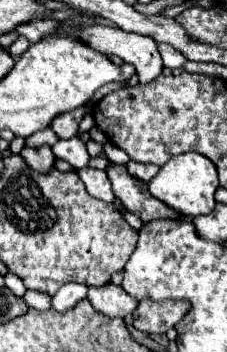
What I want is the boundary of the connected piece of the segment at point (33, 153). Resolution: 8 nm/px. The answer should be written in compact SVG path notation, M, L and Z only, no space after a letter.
M48 145L38 147L38 149L24 147L20 155L26 161L26 165L32 167L34 171L38 171L38 173L48 173L54 167L54 161L56 161L54 153L52 153L52 149Z

